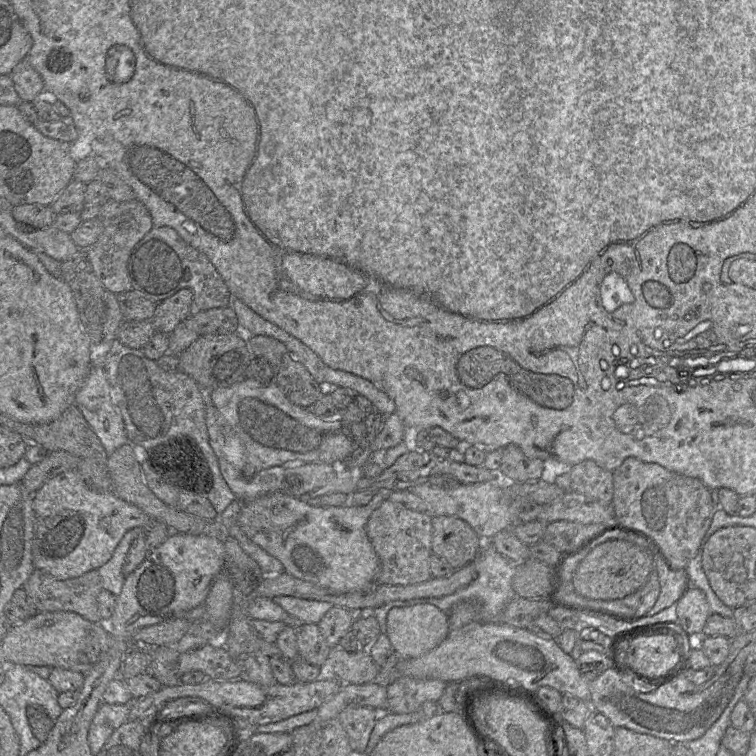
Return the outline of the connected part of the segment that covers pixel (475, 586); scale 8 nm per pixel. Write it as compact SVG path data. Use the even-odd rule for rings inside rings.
M489 542L483 544L473 563L477 572L477 577L468 586L457 590L453 594L438 598L392 601L369 611L368 613L373 615L377 620L380 633L386 633L387 614L392 608L407 607L416 604L431 604L448 614L456 604L462 601L474 601L478 605L478 621L474 622L500 623L503 610L507 604L516 597L512 588L515 564L498 553Z

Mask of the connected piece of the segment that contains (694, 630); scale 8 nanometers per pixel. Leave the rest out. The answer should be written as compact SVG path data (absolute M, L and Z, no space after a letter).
M689 586L676 603L677 623L690 639L690 647L694 639L701 637L702 629L710 615L710 609L703 592Z

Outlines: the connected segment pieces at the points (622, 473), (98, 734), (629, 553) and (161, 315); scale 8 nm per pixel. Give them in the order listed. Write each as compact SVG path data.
M633 457L626 458L612 473L615 525L650 540L672 569L684 570L697 555L717 508L712 501L712 491L696 478L683 476L656 463L642 462Z
M102 703L89 728L88 744L93 755L97 755L113 732L129 721L129 704Z
M608 541L590 551L573 576L575 591L587 599L616 600L639 590L653 571L653 557L646 548L626 541Z
M183 288L157 304L151 321L156 332L170 335L177 325L194 312L194 295L190 288Z

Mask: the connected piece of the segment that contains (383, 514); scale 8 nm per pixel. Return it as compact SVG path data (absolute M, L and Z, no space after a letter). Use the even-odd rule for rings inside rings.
M386 498L379 502L366 524L367 536L379 559L375 584L412 585L432 578L429 562L432 555L432 518L428 513L406 509Z

